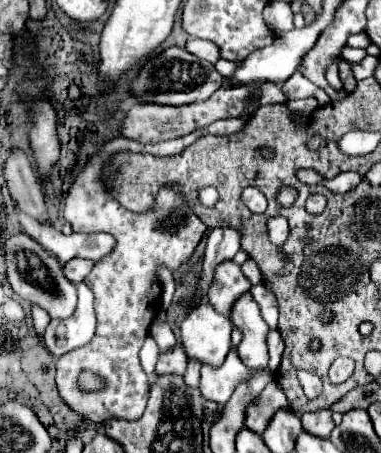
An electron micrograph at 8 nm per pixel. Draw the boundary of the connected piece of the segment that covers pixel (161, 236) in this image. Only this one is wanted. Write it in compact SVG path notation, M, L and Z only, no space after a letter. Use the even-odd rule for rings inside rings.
M249 99L249 115L241 115L235 119L221 119L207 127L201 127L185 137L155 143L155 145L141 145L133 139L117 137L105 143L97 155L85 165L83 173L71 185L63 217L73 227L75 233L109 233L117 239L117 247L99 259L93 271L85 277L85 285L95 295L95 313L97 313L97 329L93 339L79 349L73 349L57 359L57 387L59 395L65 403L75 409L77 413L89 417L93 423L103 423L113 417L119 419L137 419L147 405L149 397L149 379L139 361L139 349L143 347L145 337L149 335L149 327L159 313L161 303L161 283L157 279L157 267L169 267L169 271L177 271L185 261L191 259L195 247L199 245L207 227L197 219L191 207L185 207L185 199L181 199L179 191L173 187L161 187L155 199L153 211L145 215L137 215L133 211L125 211L113 195L109 195L109 187L103 181L103 169L109 165L111 157L117 151L137 151L137 153L151 153L151 155L175 155L191 145L197 137L203 135L235 135L245 127L245 123L255 115L257 103ZM81 371L93 371L103 379L101 391L81 391L77 375Z

